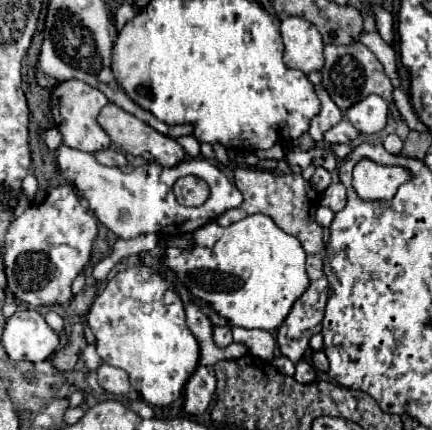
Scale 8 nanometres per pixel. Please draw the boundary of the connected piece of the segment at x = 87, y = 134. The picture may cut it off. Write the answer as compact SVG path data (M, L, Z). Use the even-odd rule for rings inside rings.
M67 80L57 84L57 88L51 94L51 114L55 118L57 130L63 136L63 142L71 148L79 148L83 152L99 152L111 146L111 140L107 132L97 124L97 114L109 100L105 94L81 80Z

